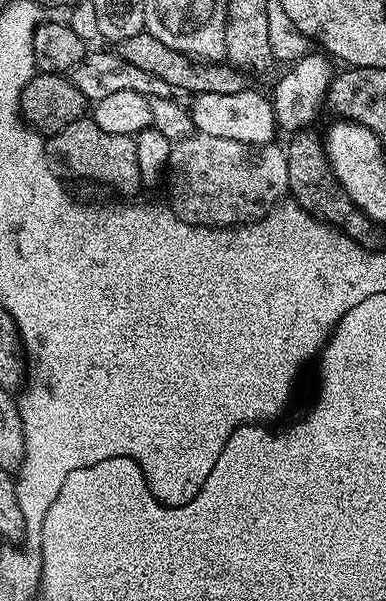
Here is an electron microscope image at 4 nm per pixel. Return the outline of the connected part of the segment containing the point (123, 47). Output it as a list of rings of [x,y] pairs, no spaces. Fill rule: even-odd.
[[[139,31],[134,37],[118,44],[118,53],[130,65],[138,65],[138,69],[146,69],[152,78],[166,81],[168,85],[174,85],[181,93],[195,93],[205,95],[206,93],[238,93],[245,90],[245,72],[232,65],[217,65],[203,61],[193,61],[180,51],[170,49],[158,41],[158,37],[148,34],[147,31]]]

